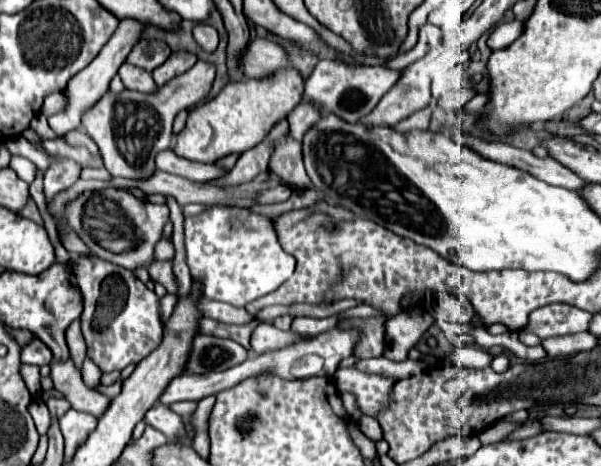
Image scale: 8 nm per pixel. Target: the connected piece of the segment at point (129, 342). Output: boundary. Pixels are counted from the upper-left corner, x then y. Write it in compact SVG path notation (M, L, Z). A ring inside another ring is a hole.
M96 256L74 258L76 280L84 296L84 312L80 316L82 334L88 346L88 358L102 370L124 370L128 364L138 364L162 340L164 324L160 320L160 298L148 290L134 272L104 262Z

